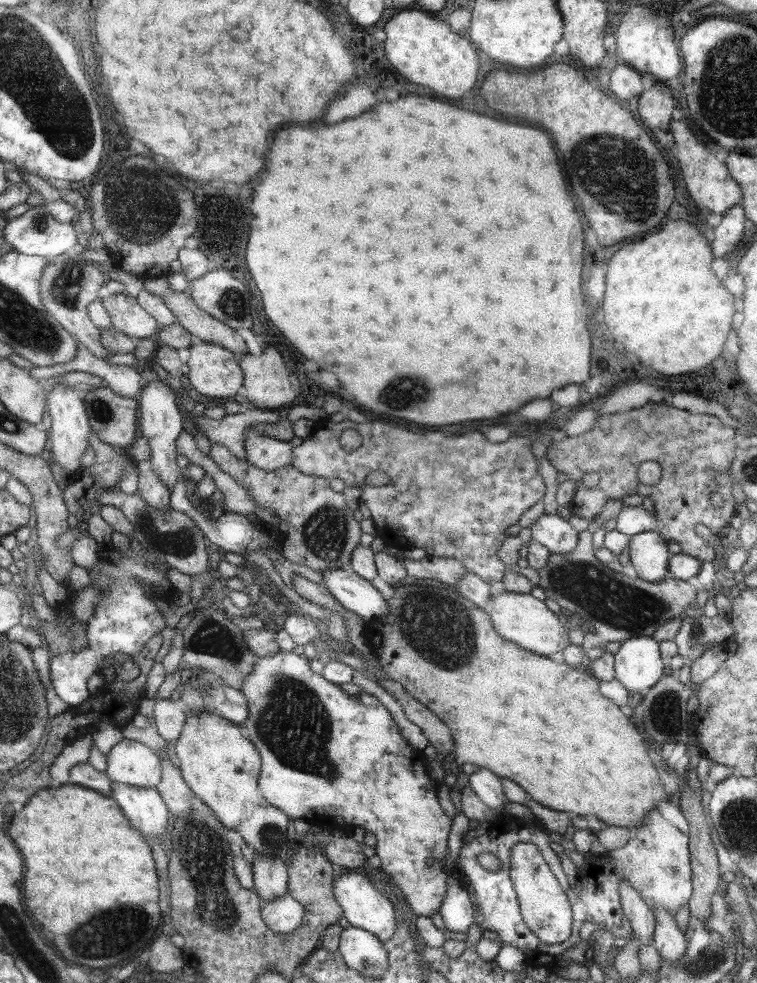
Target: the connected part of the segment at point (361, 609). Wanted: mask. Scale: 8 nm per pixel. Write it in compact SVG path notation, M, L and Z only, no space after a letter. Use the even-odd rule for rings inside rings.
M326 570L324 586L336 601L364 621L376 620L389 614L387 601L382 594L353 570Z

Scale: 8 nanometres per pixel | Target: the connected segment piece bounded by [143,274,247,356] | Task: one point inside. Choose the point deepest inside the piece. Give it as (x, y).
(198, 322)

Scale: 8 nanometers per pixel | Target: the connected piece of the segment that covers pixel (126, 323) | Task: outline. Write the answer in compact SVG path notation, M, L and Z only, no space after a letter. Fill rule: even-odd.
M126 293L110 295L105 305L119 331L136 338L156 338L158 320L140 306L138 298Z

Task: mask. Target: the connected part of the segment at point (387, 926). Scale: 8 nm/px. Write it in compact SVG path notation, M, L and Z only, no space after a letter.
M361 870L350 871L334 879L334 897L343 907L344 918L350 922L351 926L371 932L383 943L391 940L392 934L396 933L396 924L399 917L395 904Z

